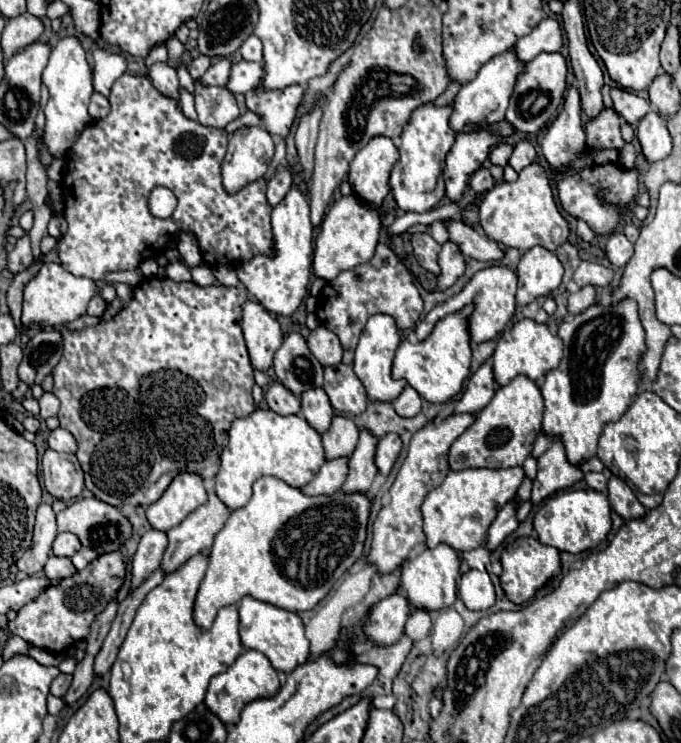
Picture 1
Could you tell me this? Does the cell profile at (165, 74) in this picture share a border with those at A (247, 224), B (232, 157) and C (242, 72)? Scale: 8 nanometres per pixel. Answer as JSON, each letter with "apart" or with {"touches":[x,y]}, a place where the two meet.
{"A":{"touches":[160,91]},"B":"apart","C":"apart"}

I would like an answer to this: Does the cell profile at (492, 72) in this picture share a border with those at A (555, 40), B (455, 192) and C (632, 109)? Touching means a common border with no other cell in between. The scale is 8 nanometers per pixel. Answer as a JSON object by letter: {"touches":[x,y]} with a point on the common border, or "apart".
{"A":{"touches":[518,56]},"B":{"touches":[480,126]},"C":"apart"}

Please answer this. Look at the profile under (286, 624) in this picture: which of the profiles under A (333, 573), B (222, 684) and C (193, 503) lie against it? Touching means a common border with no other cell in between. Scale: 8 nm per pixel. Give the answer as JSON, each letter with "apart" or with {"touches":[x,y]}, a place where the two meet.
{"A":{"touches":[266,601]},"B":{"touches":[264,655]},"C":"apart"}

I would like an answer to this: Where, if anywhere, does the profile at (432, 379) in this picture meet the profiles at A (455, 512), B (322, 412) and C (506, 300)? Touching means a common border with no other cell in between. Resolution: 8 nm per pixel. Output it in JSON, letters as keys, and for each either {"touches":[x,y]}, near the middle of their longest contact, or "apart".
{"A":"apart","B":"apart","C":{"touches":[451,313]}}

